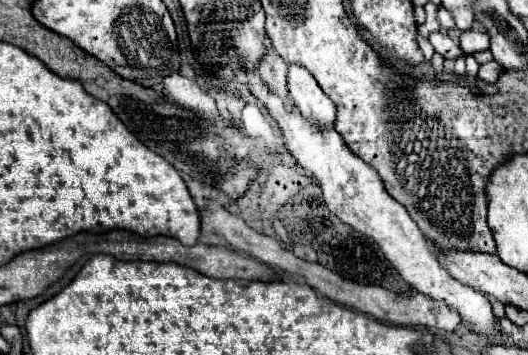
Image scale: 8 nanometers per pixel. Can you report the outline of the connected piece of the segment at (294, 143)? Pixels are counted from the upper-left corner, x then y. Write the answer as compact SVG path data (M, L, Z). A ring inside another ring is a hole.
M244 70L244 72L246 72L246 86L250 88L250 92L268 108L270 116L278 122L288 152L298 160L298 164L308 174L312 174L320 182L320 188L324 194L324 204L328 206L328 210L332 214L336 214L342 222L352 226L356 232L374 238L378 242L380 250L384 252L384 256L388 258L388 262L400 272L400 276L414 290L456 308L458 314L462 316L462 324L468 326L470 330L474 330L476 334L482 334L488 338L500 338L502 334L494 326L492 308L490 308L490 302L486 300L486 296L482 292L476 292L474 288L460 284L436 262L436 256L432 254L432 250L428 250L426 238L420 232L420 228L416 226L416 222L410 218L408 210L402 204L398 204L384 190L384 184L382 184L380 176L376 174L376 170L372 166L368 166L366 162L362 162L348 148L348 144L336 132L336 128L322 126L322 130L320 130L320 126L308 122L294 104L290 104L290 108L286 108L284 100L278 98L276 94L272 94L272 90L256 74L256 70Z

